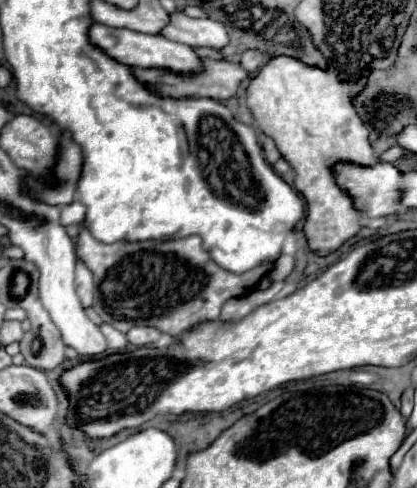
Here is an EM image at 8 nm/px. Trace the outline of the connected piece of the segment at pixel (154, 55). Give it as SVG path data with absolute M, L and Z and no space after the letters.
M93 23L89 27L89 43L99 47L109 57L113 57L117 63L131 65L131 67L161 67L161 69L171 69L175 73L193 73L201 69L201 61L191 51L191 47L169 41L161 35L143 35L131 29L113 29L101 23Z

